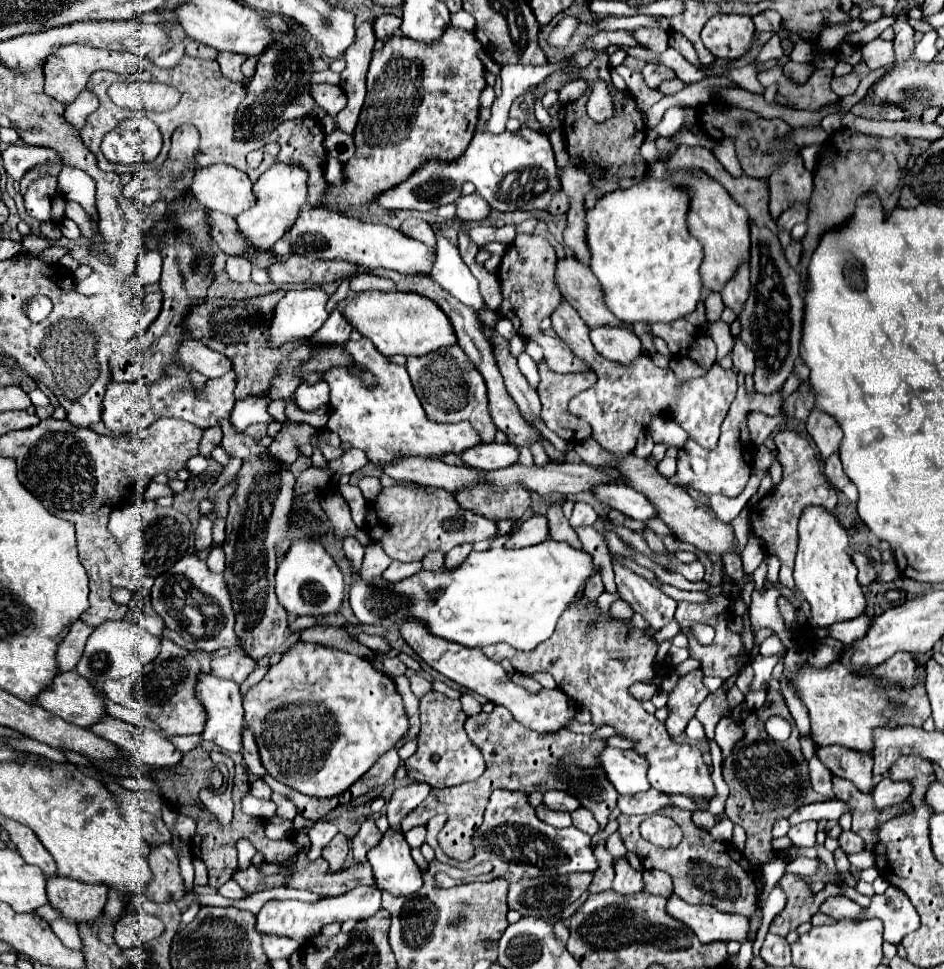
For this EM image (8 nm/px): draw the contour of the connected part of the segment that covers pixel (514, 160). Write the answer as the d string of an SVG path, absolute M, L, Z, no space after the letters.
M523 125L515 133L477 133L459 159L451 163L423 163L423 167L415 171L411 179L383 191L375 203L385 209L431 211L453 203L461 195L461 185L471 181L477 187L477 193L497 211L535 211L547 209L561 191L557 173L559 169L549 137Z

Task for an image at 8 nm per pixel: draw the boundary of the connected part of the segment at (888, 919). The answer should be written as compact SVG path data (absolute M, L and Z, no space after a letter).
M889 885L883 895L871 897L871 905L867 907L865 919L871 919L871 917L877 917L883 921L885 925L883 937L893 945L901 943L905 935L919 929L919 915L913 903L901 889L893 885Z

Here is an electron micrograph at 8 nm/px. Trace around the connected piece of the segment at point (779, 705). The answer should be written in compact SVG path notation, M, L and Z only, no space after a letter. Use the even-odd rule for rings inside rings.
M767 693L767 703L761 709L749 711L749 715L743 719L741 725L745 731L743 739L735 745L731 757L723 759L723 779L731 789L725 815L733 823L745 829L747 833L745 853L749 855L751 865L759 867L775 857L775 851L771 849L771 825L781 817L789 817L791 811L795 811L795 807L819 801L819 795L811 791L811 783L807 775L807 759L801 753L799 735L791 719L791 713L779 693L773 695ZM771 715L779 715L793 725L791 737L787 741L783 743L775 741L765 731L765 721Z

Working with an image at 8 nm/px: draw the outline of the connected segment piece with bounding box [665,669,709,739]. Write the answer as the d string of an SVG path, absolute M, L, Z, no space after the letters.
M695 669L679 677L677 685L669 693L669 701L667 701L669 717L665 719L665 727L673 739L677 739L685 731L689 719L695 717L699 703L709 695L709 691L701 683L701 677L703 677L701 669Z

